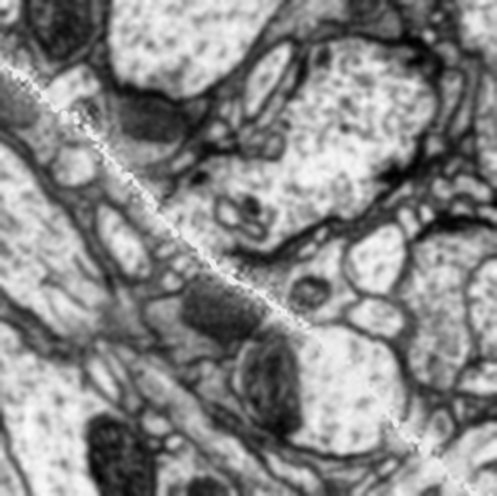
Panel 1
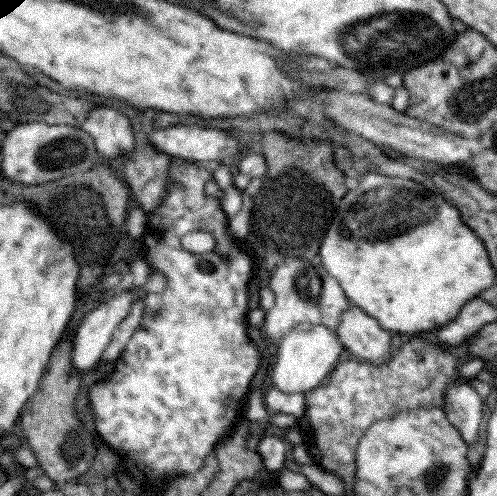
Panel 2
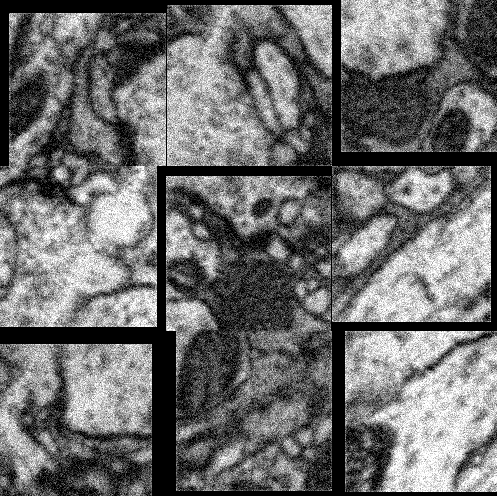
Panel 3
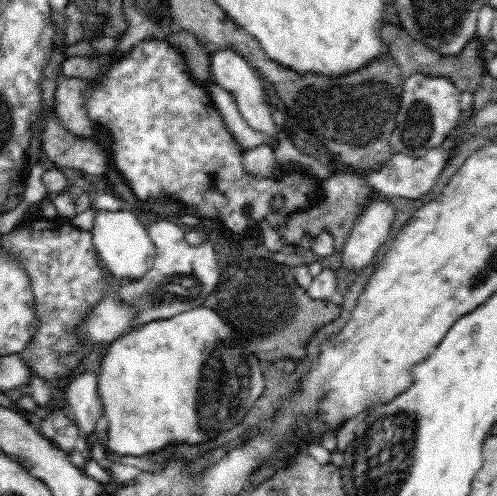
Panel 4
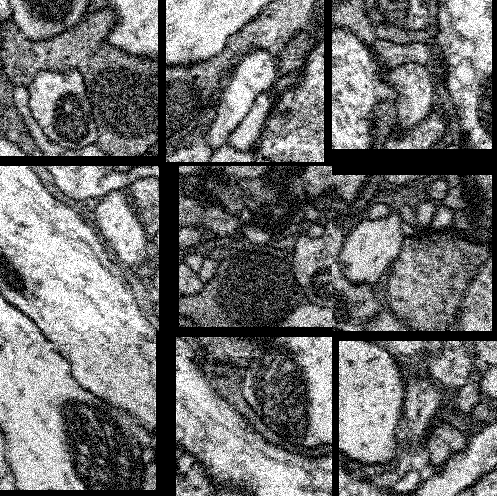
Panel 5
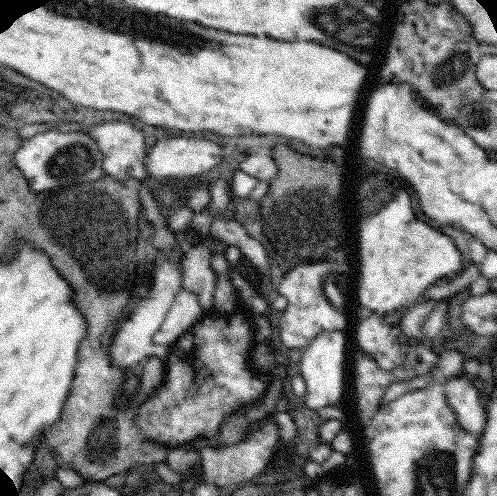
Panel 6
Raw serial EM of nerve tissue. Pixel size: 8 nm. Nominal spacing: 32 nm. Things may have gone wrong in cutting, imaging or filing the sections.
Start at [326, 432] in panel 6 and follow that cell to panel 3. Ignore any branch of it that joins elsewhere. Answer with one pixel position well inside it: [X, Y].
[61, 176]

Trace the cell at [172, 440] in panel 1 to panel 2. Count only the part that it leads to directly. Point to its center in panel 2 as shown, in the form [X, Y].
[402, 98]

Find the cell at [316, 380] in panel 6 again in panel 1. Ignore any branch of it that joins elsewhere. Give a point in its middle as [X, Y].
[372, 264]

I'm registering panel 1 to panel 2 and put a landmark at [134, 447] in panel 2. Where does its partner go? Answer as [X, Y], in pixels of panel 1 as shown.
[383, 65]

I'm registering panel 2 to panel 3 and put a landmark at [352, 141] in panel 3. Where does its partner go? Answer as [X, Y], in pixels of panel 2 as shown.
[127, 227]

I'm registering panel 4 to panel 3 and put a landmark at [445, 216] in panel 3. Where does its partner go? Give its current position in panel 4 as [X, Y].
[440, 195]

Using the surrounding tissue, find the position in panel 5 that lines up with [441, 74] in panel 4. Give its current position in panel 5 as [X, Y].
[47, 64]

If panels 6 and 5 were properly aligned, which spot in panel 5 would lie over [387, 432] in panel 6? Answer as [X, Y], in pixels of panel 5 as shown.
[484, 303]

